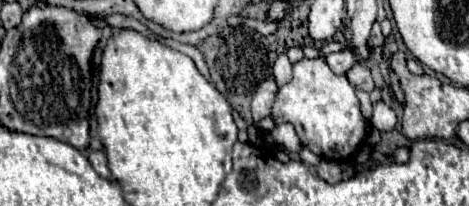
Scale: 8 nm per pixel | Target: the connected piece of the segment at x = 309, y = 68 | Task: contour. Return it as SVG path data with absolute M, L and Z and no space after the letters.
M322 56L316 60L304 58L294 64L294 78L280 86L272 116L276 124L294 124L302 146L320 158L336 162L346 160L366 140L370 128L346 74L334 74Z

